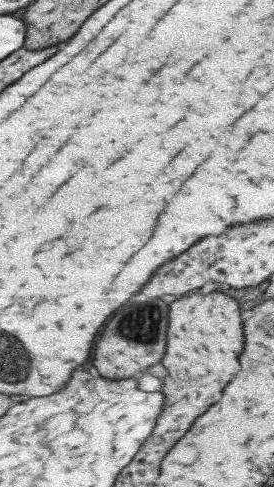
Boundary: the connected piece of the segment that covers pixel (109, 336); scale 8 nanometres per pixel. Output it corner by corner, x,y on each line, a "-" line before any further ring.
150,299
146,303
132,303
120,307
108,321
100,341
94,345
92,365
104,379
126,379
134,373
144,371
150,365
156,365
164,355
166,339
166,319
168,303
160,299

